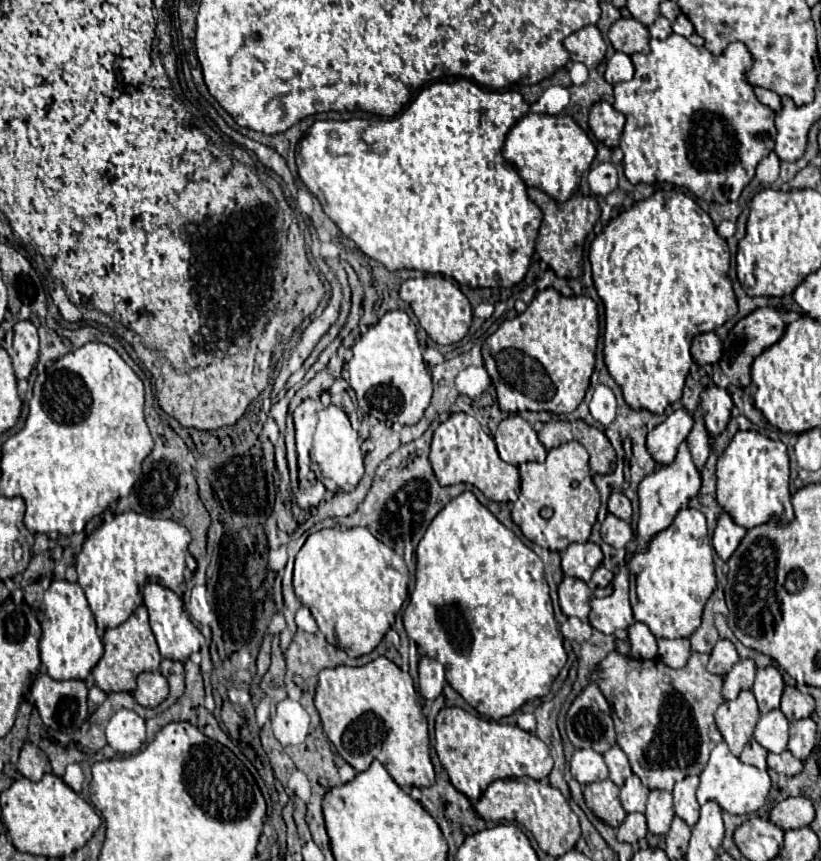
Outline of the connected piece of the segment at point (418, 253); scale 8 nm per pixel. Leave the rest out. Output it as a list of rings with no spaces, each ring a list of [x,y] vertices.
[[[458,79],[454,83],[432,83],[422,89],[420,95],[410,103],[410,107],[392,119],[350,119],[350,121],[316,121],[306,135],[300,139],[296,147],[296,165],[302,183],[318,197],[324,213],[338,225],[338,229],[352,239],[358,249],[382,263],[388,271],[400,269],[416,269],[426,273],[438,273],[444,277],[452,277],[460,285],[468,287],[514,287],[520,283],[530,267],[530,259],[534,255],[534,241],[538,235],[538,227],[542,221],[540,207],[528,197],[526,183],[518,175],[516,169],[506,169],[506,161],[502,157],[502,145],[506,133],[514,127],[514,123],[528,113],[528,103],[516,91],[488,91],[468,79]]]

